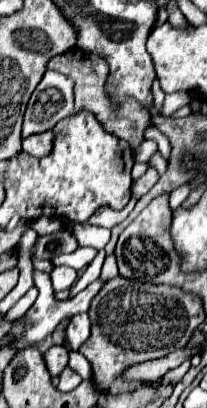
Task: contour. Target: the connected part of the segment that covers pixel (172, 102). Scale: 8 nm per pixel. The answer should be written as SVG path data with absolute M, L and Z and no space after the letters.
M181 92L181 94L169 94L169 96L165 96L165 102L159 108L159 114L161 116L171 116L175 110L179 110L181 106L187 106L189 102L191 102L191 98L185 92Z

